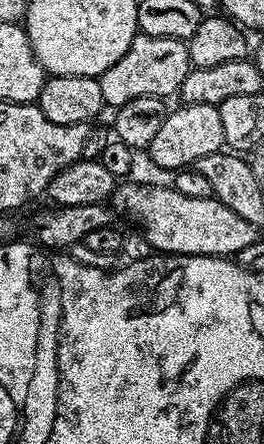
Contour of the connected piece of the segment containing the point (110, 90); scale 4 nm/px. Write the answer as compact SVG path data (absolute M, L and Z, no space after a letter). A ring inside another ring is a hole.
M138 33L131 41L127 53L99 76L99 89L103 89L105 107L116 109L135 101L135 97L176 96L181 90L187 73L191 70L189 44L175 37L151 37Z

